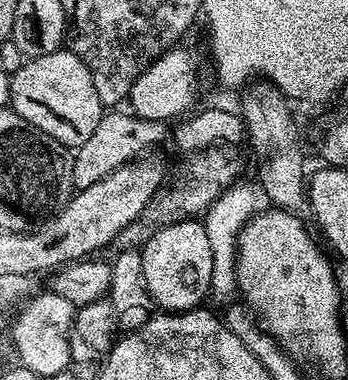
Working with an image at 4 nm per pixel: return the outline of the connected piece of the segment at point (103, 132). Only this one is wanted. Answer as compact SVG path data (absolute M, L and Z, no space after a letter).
M115 109L104 112L93 135L89 135L89 139L85 139L85 143L81 143L74 150L75 162L72 160L69 165L69 181L75 184L76 190L93 187L93 183L105 179L114 169L121 168L127 162L148 152L145 150L160 139L162 128L158 122L123 111Z

